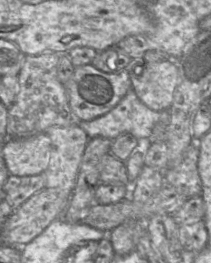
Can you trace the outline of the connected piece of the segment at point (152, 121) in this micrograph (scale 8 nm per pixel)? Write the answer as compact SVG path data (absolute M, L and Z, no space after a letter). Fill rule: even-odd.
M130 89L109 112L89 121L78 121L77 124L86 132L89 139L103 137L112 140L120 134L126 133L137 138L140 144L150 146L148 138L154 126L160 121L165 122L167 126L168 110L155 111L148 108L139 100L135 92Z

